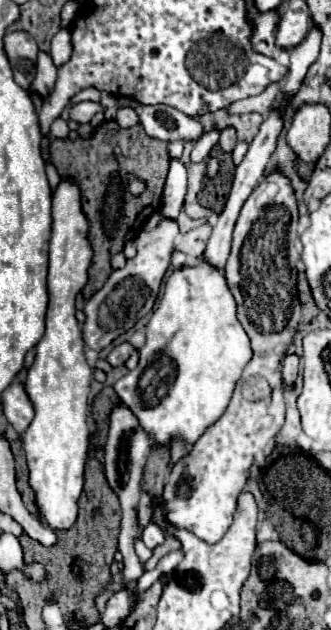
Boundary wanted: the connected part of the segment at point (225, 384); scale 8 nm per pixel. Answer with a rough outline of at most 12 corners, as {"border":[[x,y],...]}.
{"border":[[176,268],[113,388],[192,444],[250,358],[226,276]]}

